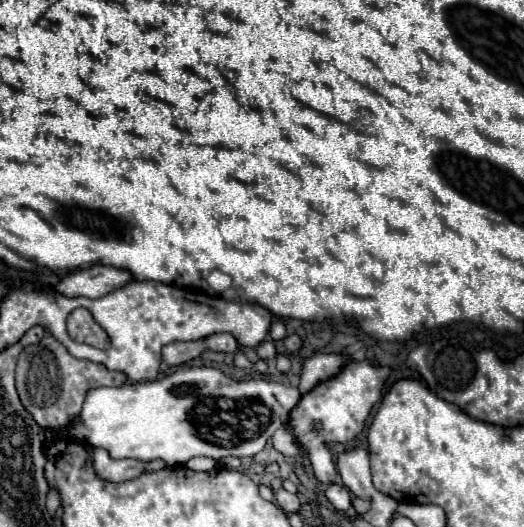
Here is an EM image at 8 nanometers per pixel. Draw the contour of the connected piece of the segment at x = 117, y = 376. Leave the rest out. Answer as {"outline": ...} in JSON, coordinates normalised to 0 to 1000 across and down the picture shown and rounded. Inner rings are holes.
{"outline":[[[92,628],[73,655],[46,658],[31,696],[31,738],[42,769],[76,810],[95,810],[107,822],[122,822],[134,810],[130,791],[153,784],[168,738],[198,734],[198,731],[225,734],[237,731],[240,723],[244,715],[233,704],[210,704],[191,689],[137,677],[126,666],[126,658]]]}

